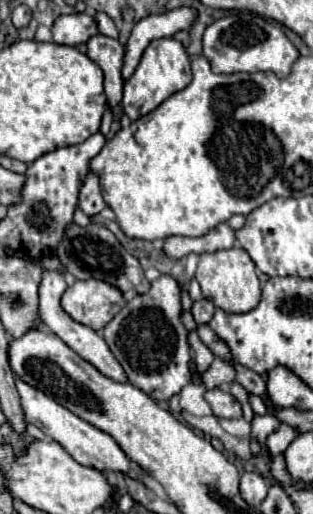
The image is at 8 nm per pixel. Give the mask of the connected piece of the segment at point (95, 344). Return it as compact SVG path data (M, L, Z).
M43 272L43 280L41 280L41 290L39 290L39 310L41 310L41 320L45 322L45 326L57 334L69 348L73 348L81 358L85 358L87 362L91 362L97 370L101 370L105 376L109 378L117 378L119 382L127 382L125 372L121 370L121 364L113 358L107 342L103 340L103 336L99 332L95 332L93 328L75 322L63 308L61 308L61 296L67 290L67 282L63 278L61 272Z

